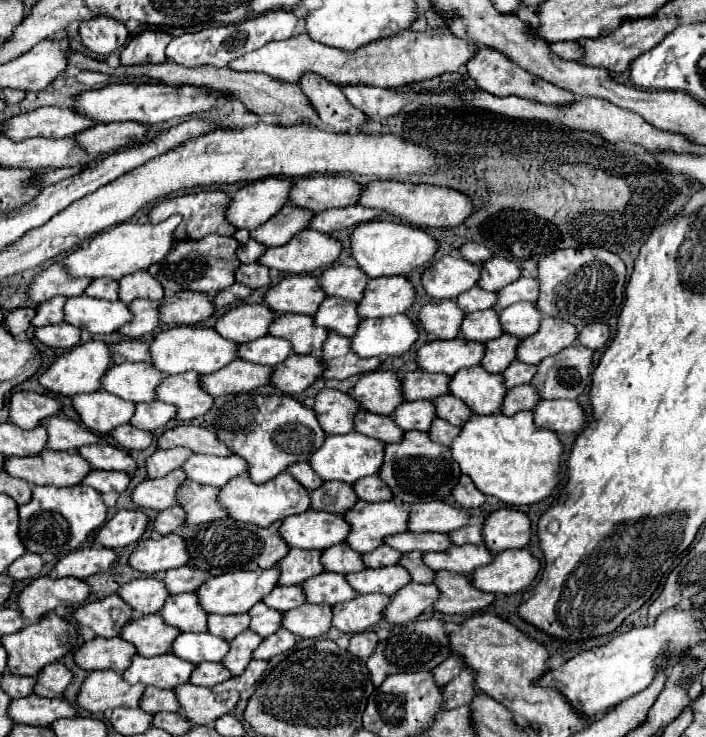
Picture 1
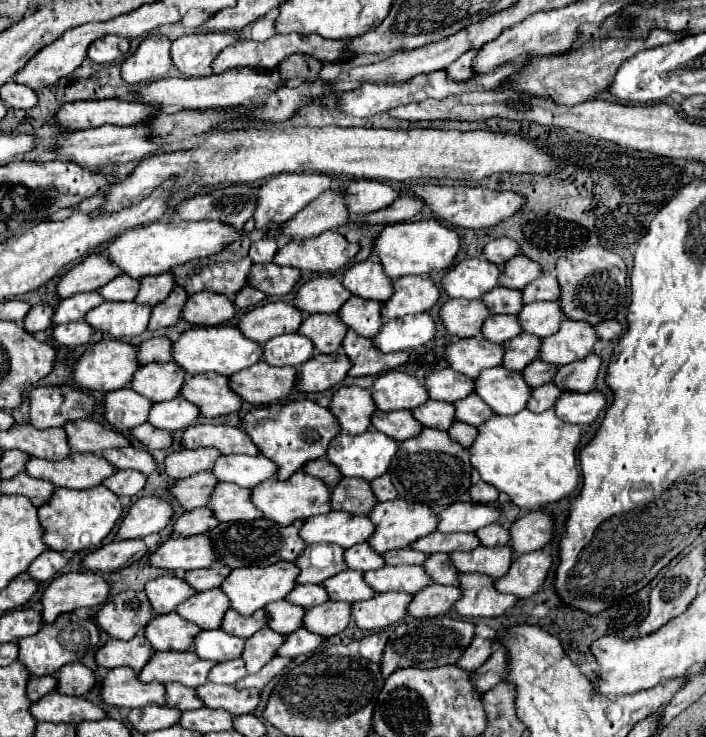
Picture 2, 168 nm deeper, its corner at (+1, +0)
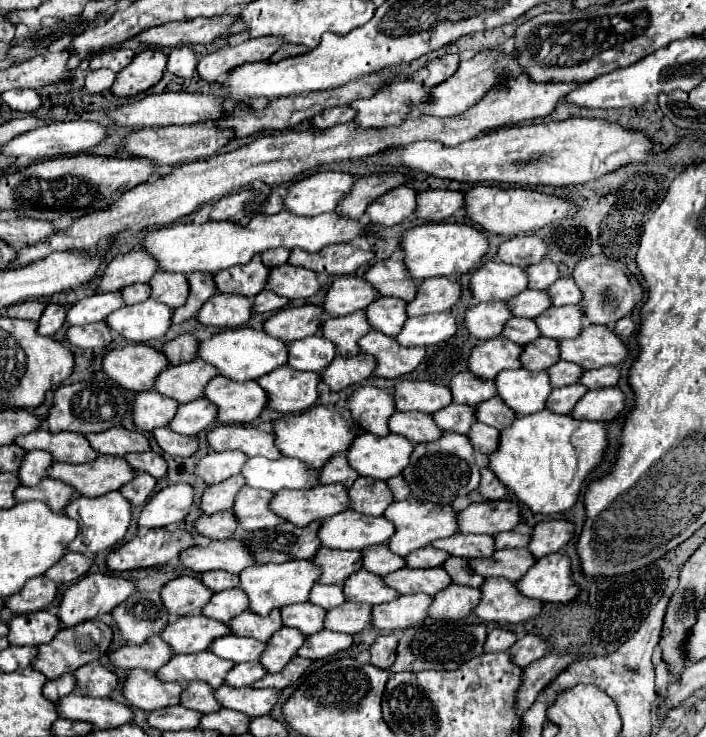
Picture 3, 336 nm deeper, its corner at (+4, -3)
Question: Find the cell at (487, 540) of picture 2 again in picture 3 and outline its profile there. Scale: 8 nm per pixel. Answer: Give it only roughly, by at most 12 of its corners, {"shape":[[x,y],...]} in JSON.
{"shape":[[502,531],[494,535],[496,549],[526,547],[528,533]]}

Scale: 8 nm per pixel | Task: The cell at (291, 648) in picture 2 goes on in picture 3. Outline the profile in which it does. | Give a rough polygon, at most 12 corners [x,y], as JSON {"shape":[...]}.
{"shape":[[322,629],[308,635],[298,657],[324,659],[352,645],[352,637]]}

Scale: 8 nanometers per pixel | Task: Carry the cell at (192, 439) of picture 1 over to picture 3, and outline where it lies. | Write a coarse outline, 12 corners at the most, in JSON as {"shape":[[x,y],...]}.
{"shape":[[218,425],[206,433],[212,451],[282,457],[272,433],[248,425]]}

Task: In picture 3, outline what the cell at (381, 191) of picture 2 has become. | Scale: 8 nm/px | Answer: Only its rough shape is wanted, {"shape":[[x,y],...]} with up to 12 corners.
{"shape":[[402,185],[374,199],[366,215],[392,227],[410,219],[416,191]]}

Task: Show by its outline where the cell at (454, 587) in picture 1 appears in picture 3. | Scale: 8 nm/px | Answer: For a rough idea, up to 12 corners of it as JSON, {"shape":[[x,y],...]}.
{"shape":[[502,577],[484,579],[474,615],[486,623],[520,623],[540,603]]}

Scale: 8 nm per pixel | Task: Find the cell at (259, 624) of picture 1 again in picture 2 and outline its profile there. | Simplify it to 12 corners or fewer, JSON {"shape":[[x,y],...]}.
{"shape":[[287,600],[265,606],[269,628],[287,636],[307,610]]}

